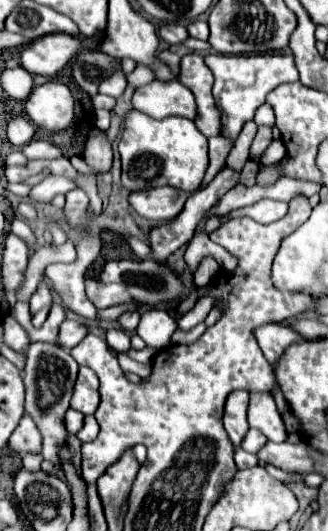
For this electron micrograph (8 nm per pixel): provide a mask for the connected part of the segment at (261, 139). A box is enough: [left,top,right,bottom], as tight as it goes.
[250,125,272,157]

